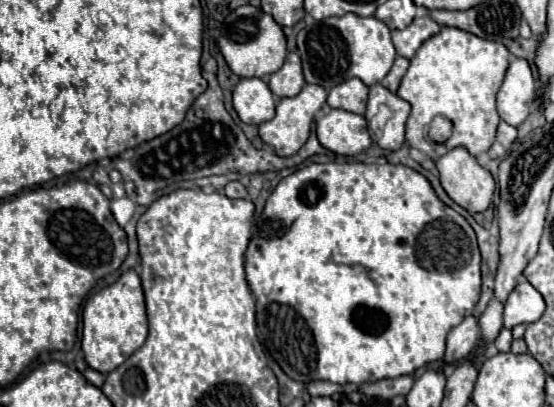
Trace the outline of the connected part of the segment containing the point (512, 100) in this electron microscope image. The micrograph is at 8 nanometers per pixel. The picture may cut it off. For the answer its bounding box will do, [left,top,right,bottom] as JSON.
[498,58,536,126]

